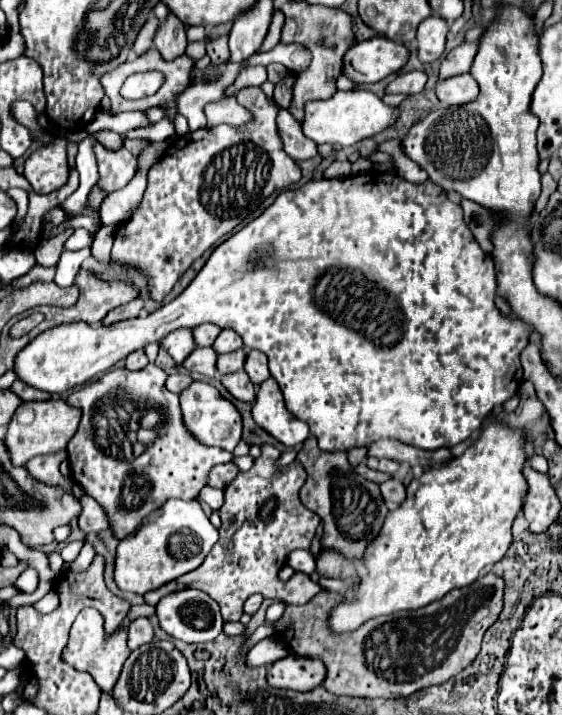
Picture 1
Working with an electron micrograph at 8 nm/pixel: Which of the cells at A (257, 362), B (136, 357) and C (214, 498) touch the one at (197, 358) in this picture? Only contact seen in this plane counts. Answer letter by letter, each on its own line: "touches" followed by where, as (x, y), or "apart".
A: apart
B: apart
C: apart

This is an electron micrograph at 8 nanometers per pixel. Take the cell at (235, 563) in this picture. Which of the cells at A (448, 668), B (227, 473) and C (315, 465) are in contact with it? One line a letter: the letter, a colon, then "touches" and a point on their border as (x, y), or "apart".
A: touches (306, 602)
B: touches (232, 480)
C: touches (299, 491)

